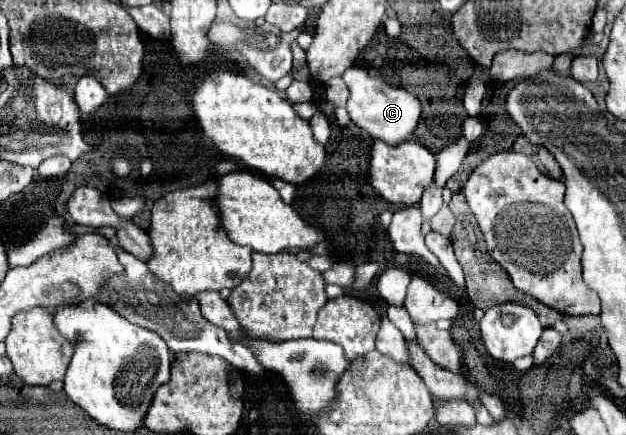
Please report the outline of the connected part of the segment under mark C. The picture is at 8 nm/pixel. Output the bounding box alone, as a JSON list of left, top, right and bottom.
[342,65,422,143]

